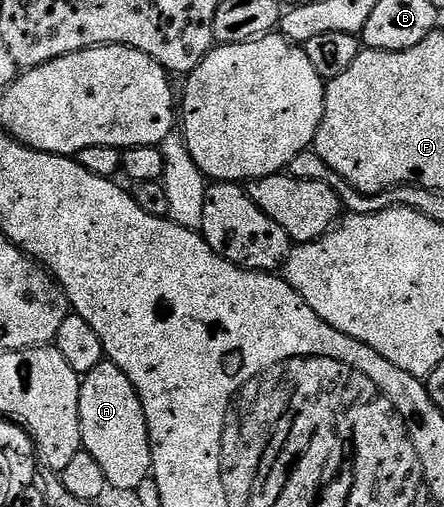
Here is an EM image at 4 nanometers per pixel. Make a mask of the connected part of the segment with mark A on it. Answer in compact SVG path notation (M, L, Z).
M104 362L86 373L79 386L79 421L81 422L82 451L93 454L105 474L108 485L120 490L142 489L151 476L151 439L147 433L147 419L133 382L116 364Z

